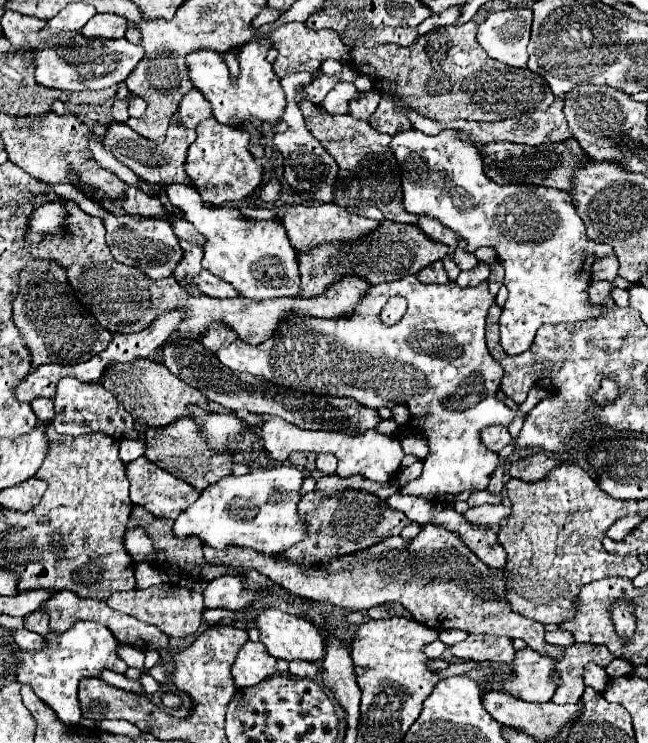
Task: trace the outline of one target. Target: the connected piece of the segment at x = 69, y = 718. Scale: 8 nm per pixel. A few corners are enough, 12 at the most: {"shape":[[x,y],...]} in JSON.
{"shape":[[42,612],[24,618],[48,646],[22,650],[30,684],[66,726],[79,725],[78,680],[126,672],[118,640],[50,634]]}

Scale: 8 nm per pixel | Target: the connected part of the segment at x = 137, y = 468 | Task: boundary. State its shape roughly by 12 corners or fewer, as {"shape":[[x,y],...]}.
{"shape":[[144,456],[126,464],[132,504],[176,520],[200,490]]}

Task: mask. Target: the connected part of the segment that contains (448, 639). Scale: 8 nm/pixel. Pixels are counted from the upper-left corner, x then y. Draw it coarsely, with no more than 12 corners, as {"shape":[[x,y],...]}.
{"shape":[[440,630],[440,640],[454,646],[466,640],[466,630]]}

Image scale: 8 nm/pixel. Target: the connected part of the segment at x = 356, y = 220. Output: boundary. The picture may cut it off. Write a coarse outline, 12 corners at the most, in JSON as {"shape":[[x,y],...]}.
{"shape":[[336,204],[290,206],[282,218],[290,244],[362,240],[382,222]]}

